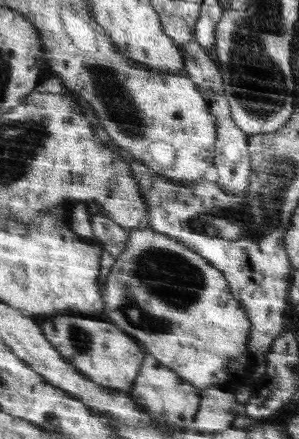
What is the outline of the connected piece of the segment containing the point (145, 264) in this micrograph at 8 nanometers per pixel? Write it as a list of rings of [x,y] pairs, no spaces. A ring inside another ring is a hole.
[[[154,228],[132,230],[126,252],[122,252],[116,259],[105,283],[107,308],[104,314],[108,314],[110,321],[135,337],[147,354],[156,356],[198,388],[212,388],[228,382],[232,374],[238,372],[238,368],[242,366],[244,356],[252,354],[252,351],[248,351],[252,319],[242,300],[232,293],[226,273],[216,268],[216,265],[198,251],[171,235],[158,232]]]

